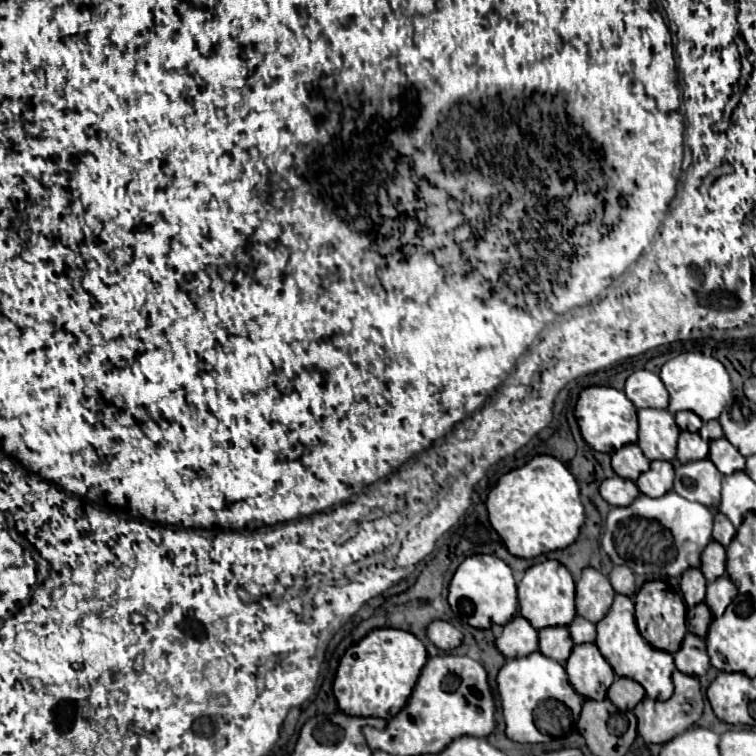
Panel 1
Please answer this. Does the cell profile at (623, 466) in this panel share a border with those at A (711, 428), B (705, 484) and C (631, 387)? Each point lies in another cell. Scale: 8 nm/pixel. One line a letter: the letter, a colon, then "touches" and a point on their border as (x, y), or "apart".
A: apart
B: apart
C: apart

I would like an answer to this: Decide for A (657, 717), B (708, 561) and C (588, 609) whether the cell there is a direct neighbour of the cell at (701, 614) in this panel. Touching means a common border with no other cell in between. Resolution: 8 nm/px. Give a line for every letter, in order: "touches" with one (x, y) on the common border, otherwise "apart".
A: apart
B: apart
C: apart

